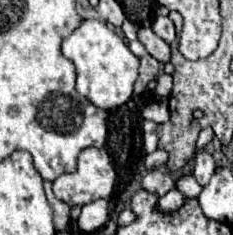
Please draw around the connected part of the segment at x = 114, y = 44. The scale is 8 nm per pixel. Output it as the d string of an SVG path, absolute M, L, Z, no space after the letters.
M83 20L81 26L63 40L63 56L77 68L77 92L97 108L123 106L131 94L139 74L139 58L129 50L125 40L101 20Z

